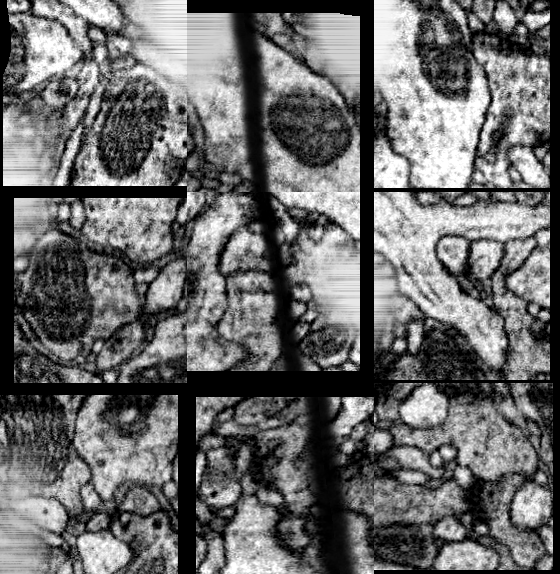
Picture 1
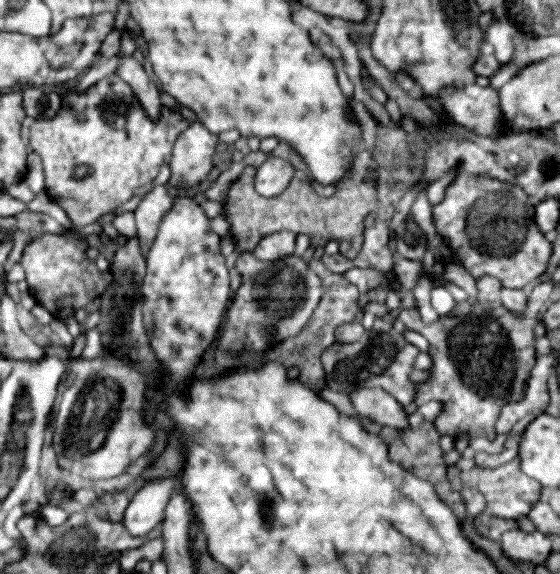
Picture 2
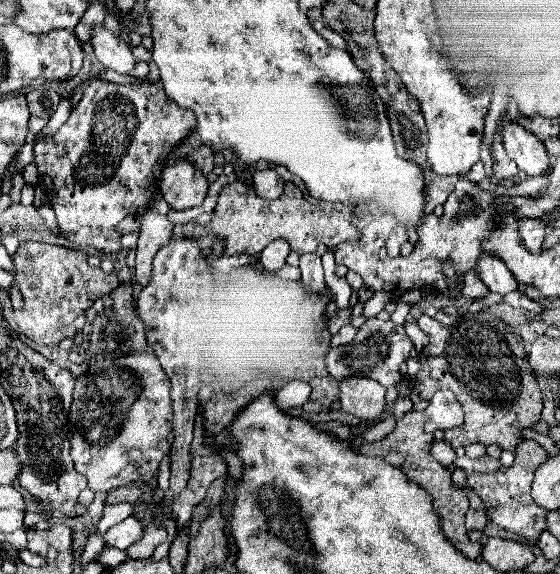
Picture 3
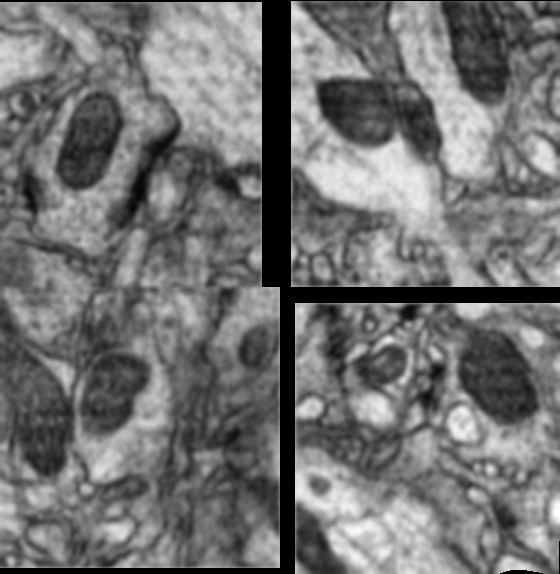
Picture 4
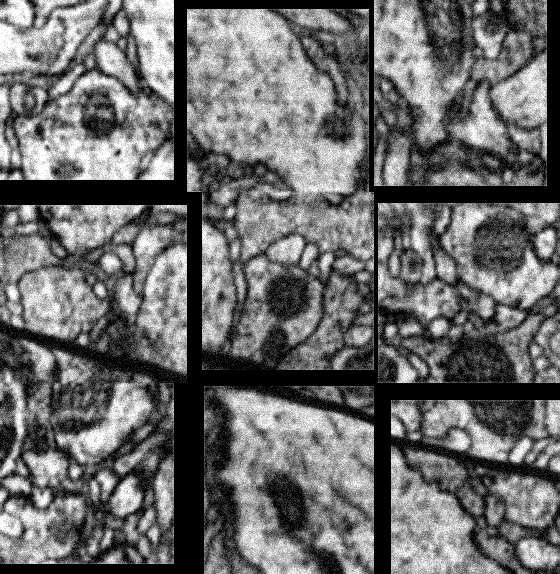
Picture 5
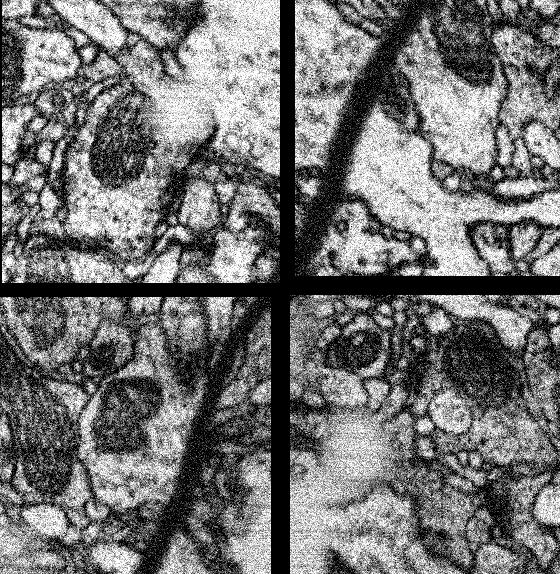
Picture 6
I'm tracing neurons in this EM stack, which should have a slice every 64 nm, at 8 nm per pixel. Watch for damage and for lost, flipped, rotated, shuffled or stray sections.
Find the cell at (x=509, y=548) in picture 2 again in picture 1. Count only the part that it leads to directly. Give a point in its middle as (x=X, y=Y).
(x=460, y=560)

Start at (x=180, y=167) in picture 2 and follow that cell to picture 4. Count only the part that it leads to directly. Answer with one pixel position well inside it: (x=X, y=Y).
(x=166, y=193)

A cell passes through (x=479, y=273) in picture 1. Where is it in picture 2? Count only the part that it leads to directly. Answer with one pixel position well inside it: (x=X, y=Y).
(x=547, y=212)

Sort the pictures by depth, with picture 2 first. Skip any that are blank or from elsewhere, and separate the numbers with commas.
2, 5, 3, 4, 6, 1

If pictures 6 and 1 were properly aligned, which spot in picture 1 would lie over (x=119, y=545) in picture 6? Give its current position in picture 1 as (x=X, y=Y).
(x=109, y=535)

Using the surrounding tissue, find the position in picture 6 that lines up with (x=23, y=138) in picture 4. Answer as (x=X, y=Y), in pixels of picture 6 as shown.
(x=53, y=137)

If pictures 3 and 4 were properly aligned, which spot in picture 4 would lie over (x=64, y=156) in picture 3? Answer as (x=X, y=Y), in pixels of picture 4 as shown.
(x=46, y=157)

